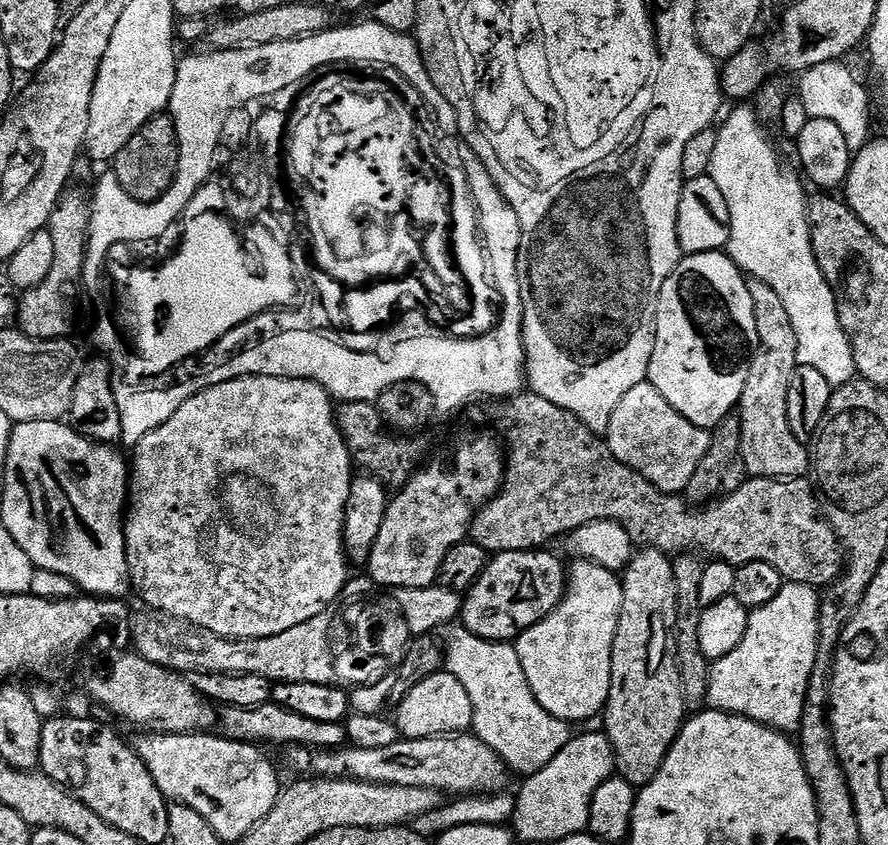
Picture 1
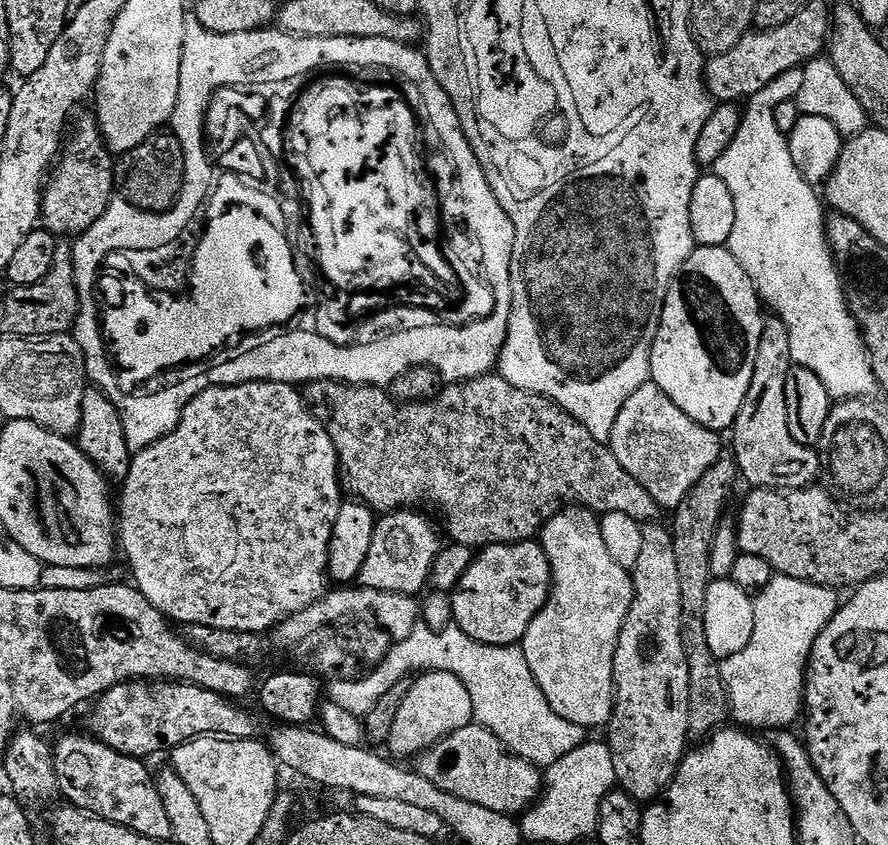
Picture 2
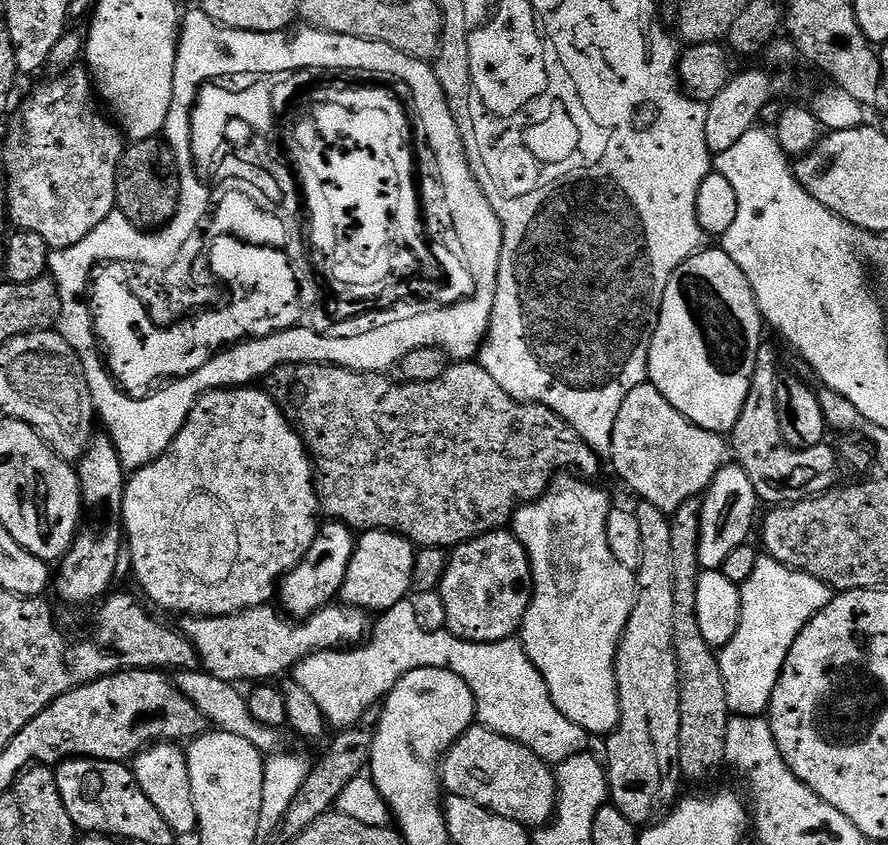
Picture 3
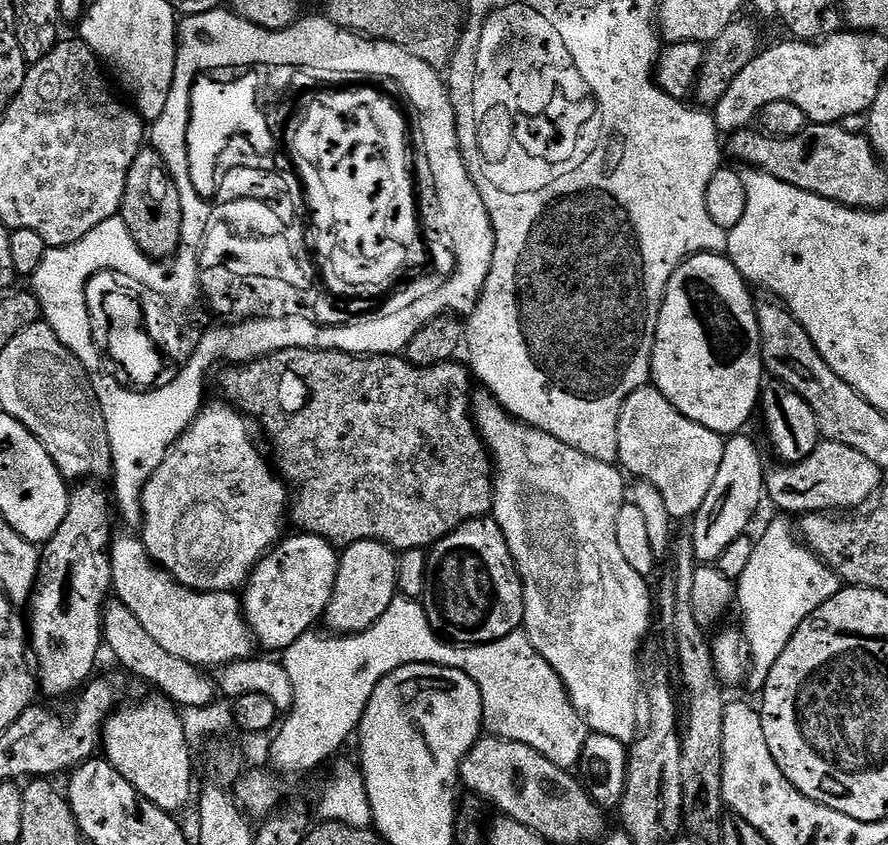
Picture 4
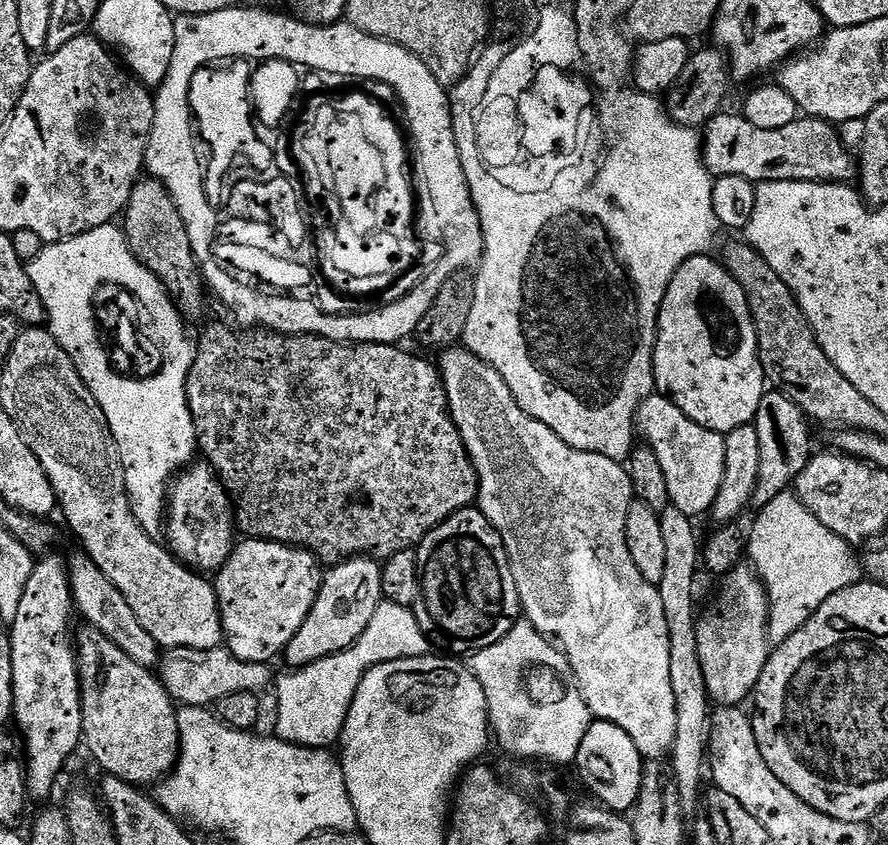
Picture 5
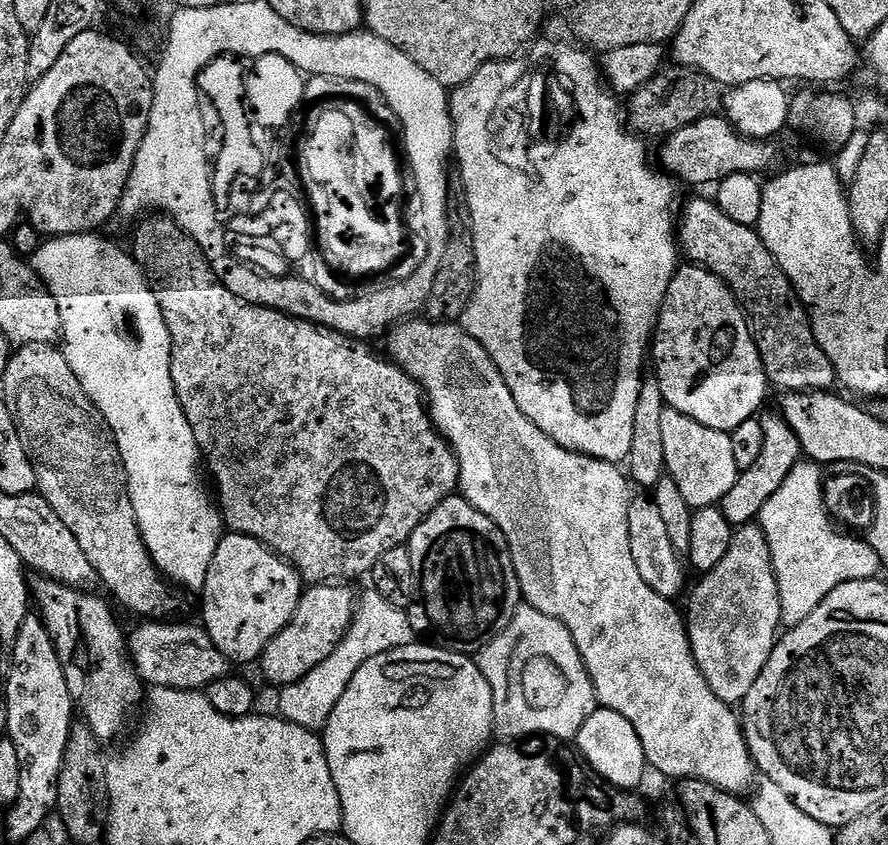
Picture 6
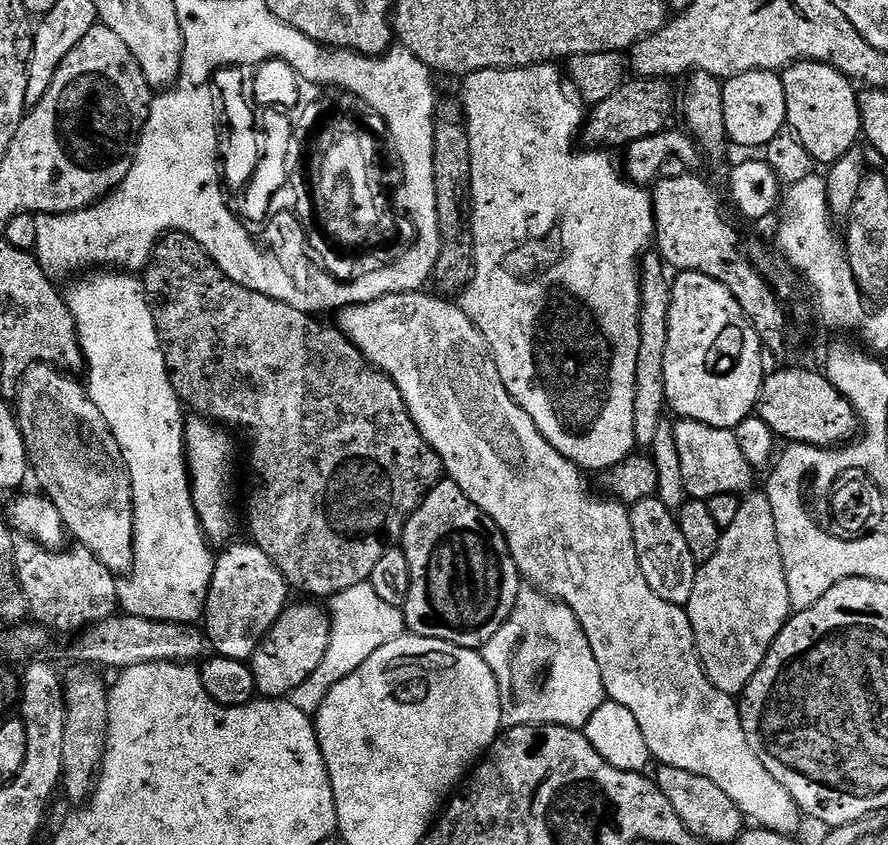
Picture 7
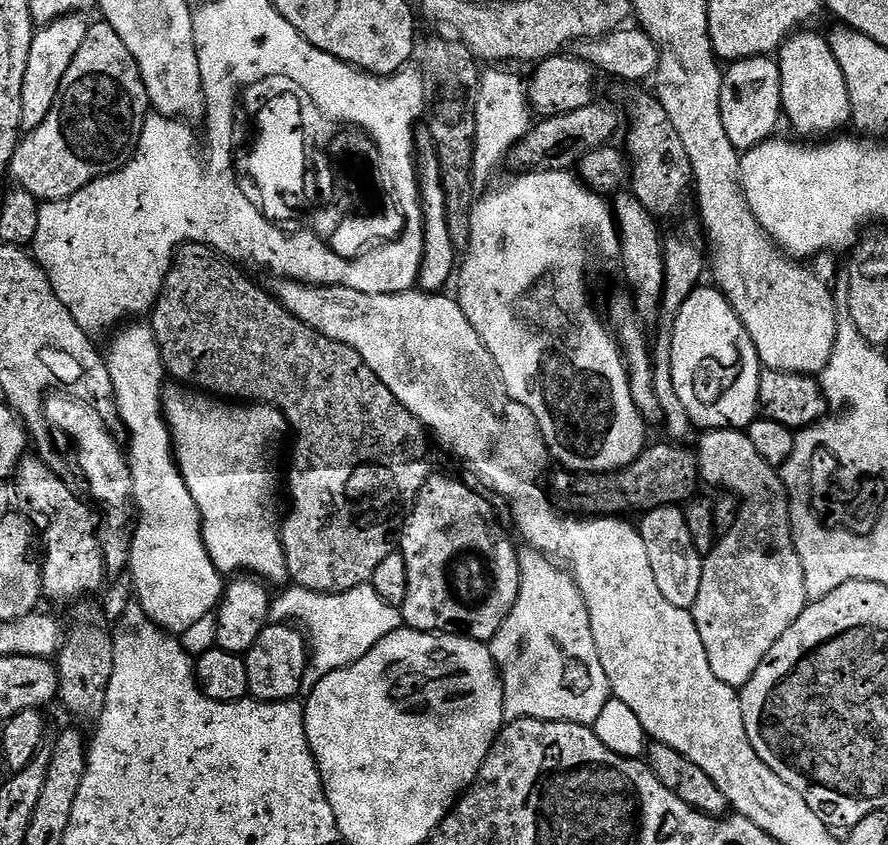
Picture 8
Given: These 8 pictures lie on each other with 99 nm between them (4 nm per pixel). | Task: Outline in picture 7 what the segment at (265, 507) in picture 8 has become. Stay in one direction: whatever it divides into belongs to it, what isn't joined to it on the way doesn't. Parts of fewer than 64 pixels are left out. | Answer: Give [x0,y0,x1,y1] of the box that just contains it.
[184,418,236,545]

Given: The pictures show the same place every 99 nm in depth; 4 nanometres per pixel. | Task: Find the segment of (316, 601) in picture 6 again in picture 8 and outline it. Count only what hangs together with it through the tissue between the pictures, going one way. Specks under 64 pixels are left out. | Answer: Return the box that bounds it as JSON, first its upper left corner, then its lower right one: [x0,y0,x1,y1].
[244,623,308,704]

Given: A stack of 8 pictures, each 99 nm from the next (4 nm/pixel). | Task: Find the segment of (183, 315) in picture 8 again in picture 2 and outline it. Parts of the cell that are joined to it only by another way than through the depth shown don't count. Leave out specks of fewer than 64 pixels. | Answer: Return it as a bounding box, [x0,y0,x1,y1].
[114,134,658,550]

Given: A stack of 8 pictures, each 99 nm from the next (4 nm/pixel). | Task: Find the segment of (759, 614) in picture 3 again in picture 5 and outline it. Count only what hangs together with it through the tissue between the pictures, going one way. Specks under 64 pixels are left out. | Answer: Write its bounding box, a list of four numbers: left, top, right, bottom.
[746,491,862,646]

